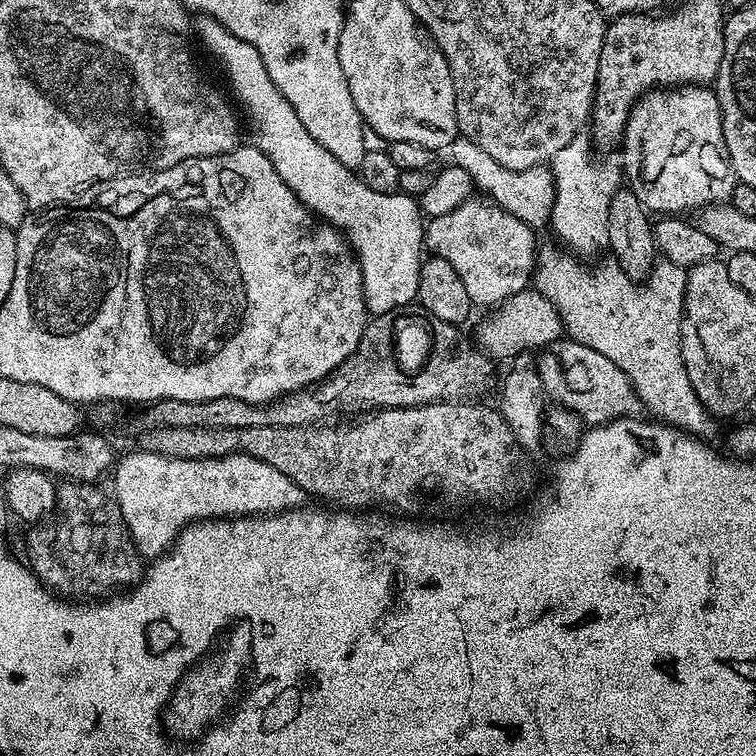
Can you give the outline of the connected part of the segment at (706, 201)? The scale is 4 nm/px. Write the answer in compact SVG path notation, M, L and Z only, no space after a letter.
M673 86L644 93L624 123L623 175L649 213L686 214L732 199L736 172L726 150L724 119L711 87Z

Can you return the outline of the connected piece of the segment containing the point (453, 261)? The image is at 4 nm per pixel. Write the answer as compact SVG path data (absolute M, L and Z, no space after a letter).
M473 198L462 202L462 206L458 206L458 210L450 210L450 214L442 214L441 216L431 217L426 224L426 248L433 256L441 256L446 262L450 262L450 266L454 266L458 278L462 278L462 286L466 286L466 294L472 299L473 305L492 304L488 306L499 306L504 301L509 300L514 294L518 294L521 290L529 287L530 281L533 279L533 272L536 271L538 241L532 233L532 228L524 220L519 220L515 211L499 208L497 204L489 202L484 198Z

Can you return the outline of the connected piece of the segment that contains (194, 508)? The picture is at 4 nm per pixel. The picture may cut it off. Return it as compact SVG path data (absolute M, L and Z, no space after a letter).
M132 450L129 456L121 460L119 457L115 472L114 499L119 519L128 528L137 553L144 558L163 556L180 531L197 520L287 512L289 508L301 507L306 500L306 493L290 482L282 470L244 452L222 458L187 460Z

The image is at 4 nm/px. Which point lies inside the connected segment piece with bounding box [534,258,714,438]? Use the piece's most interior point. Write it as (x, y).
(637, 325)

